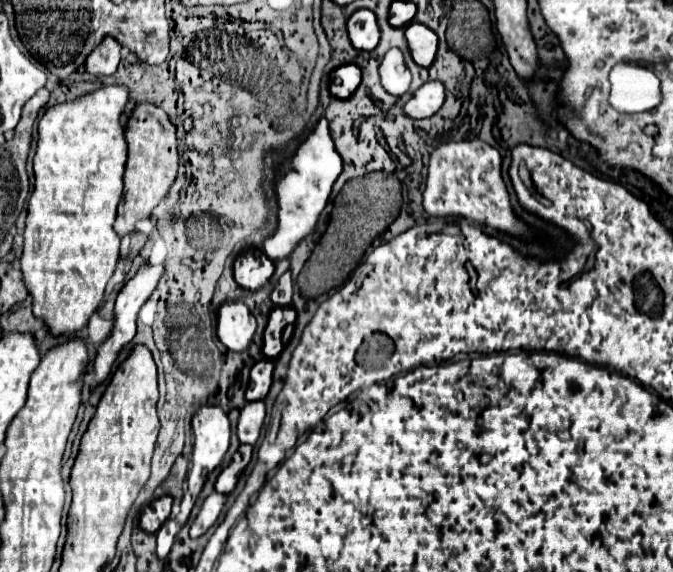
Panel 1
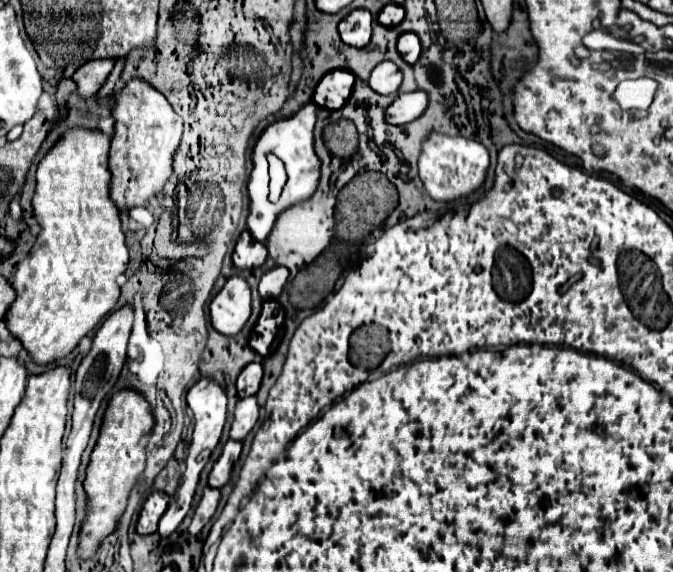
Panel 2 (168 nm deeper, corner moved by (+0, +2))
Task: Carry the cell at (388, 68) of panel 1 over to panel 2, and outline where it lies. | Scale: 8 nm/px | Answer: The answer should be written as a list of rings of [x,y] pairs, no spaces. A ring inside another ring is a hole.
[[[383,61],[371,71],[369,87],[379,95],[391,95],[391,93],[397,93],[401,79],[403,79],[403,75],[397,69],[397,65],[391,61]]]

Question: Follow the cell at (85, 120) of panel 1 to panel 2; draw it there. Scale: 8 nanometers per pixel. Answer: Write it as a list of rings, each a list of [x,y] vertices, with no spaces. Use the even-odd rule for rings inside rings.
[[[75,127],[57,141],[37,169],[37,189],[33,197],[33,213],[41,225],[41,233],[27,257],[15,271],[15,301],[5,313],[7,329],[23,343],[23,349],[39,365],[49,365],[69,355],[77,343],[95,329],[95,325],[113,311],[119,301],[119,285],[115,279],[125,273],[129,253],[121,229],[119,209],[109,197],[109,141],[111,137],[97,129]]]

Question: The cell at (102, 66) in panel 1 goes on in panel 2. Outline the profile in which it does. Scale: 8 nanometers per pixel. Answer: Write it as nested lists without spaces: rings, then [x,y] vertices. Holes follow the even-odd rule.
[[[95,59],[95,61],[87,61],[83,67],[79,67],[73,73],[73,81],[77,83],[79,97],[83,97],[83,99],[93,97],[105,83],[105,79],[109,77],[113,65],[115,65],[113,59]]]

